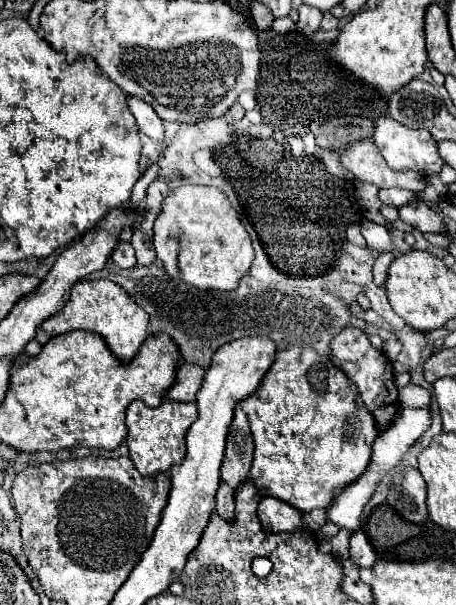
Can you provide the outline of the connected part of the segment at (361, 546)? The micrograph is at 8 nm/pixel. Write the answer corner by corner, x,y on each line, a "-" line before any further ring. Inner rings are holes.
359,529
355,533
351,533
351,539
349,539
349,553
351,553
351,559
359,565
359,567
371,567
377,559
367,535

